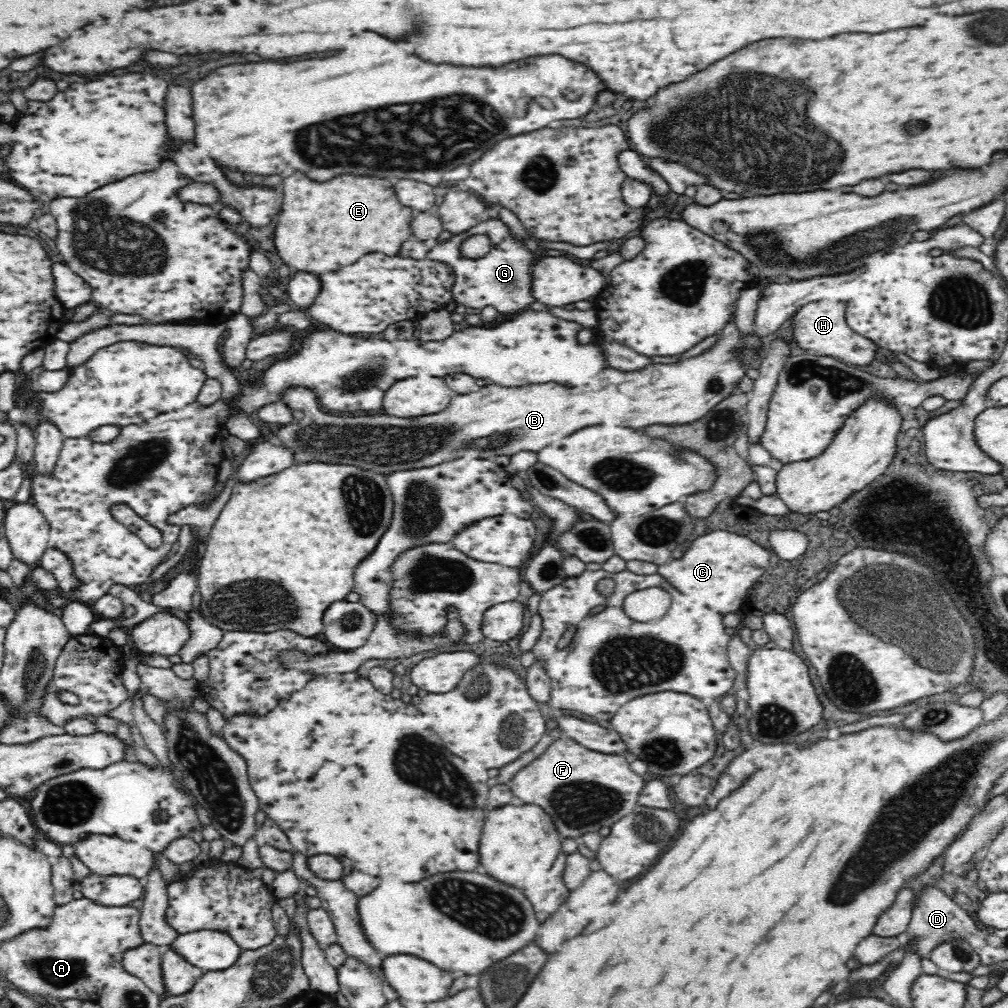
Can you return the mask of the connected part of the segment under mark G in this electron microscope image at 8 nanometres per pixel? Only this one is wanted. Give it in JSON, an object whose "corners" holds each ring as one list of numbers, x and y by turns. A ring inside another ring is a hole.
{"corners":[[499,219,483,220,478,226,470,228,468,232,462,232,462,234,452,236,448,240,436,243,434,240,429,244,426,258,443,262,452,269,455,276,452,287,453,300,457,305,464,304,466,308,480,310,483,306,492,305,499,313,504,314,504,312,518,312,520,308,530,308,530,304,536,301,532,300,532,296,528,292,531,280,530,266,534,264,533,252,519,242,516,244],[476,234,487,236,491,242,488,254,478,260,462,255,462,242,466,242,470,236,476,236]]}

